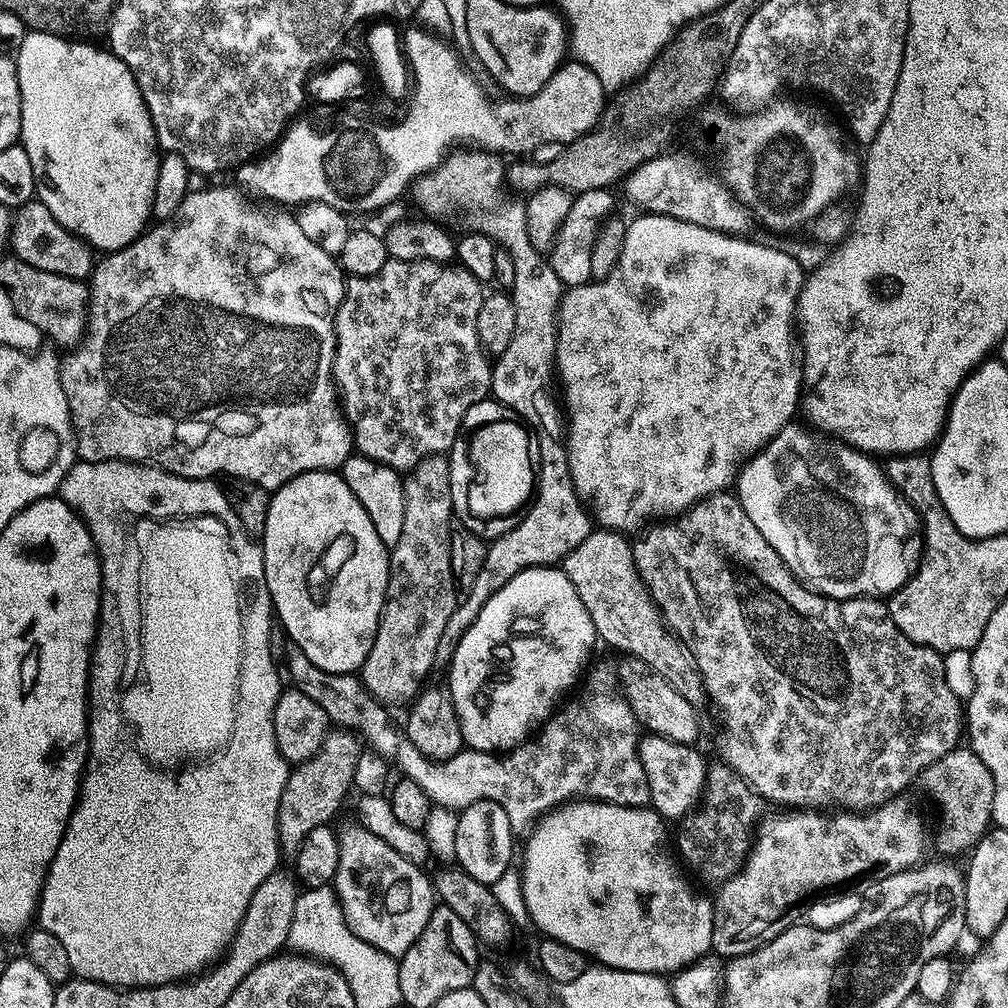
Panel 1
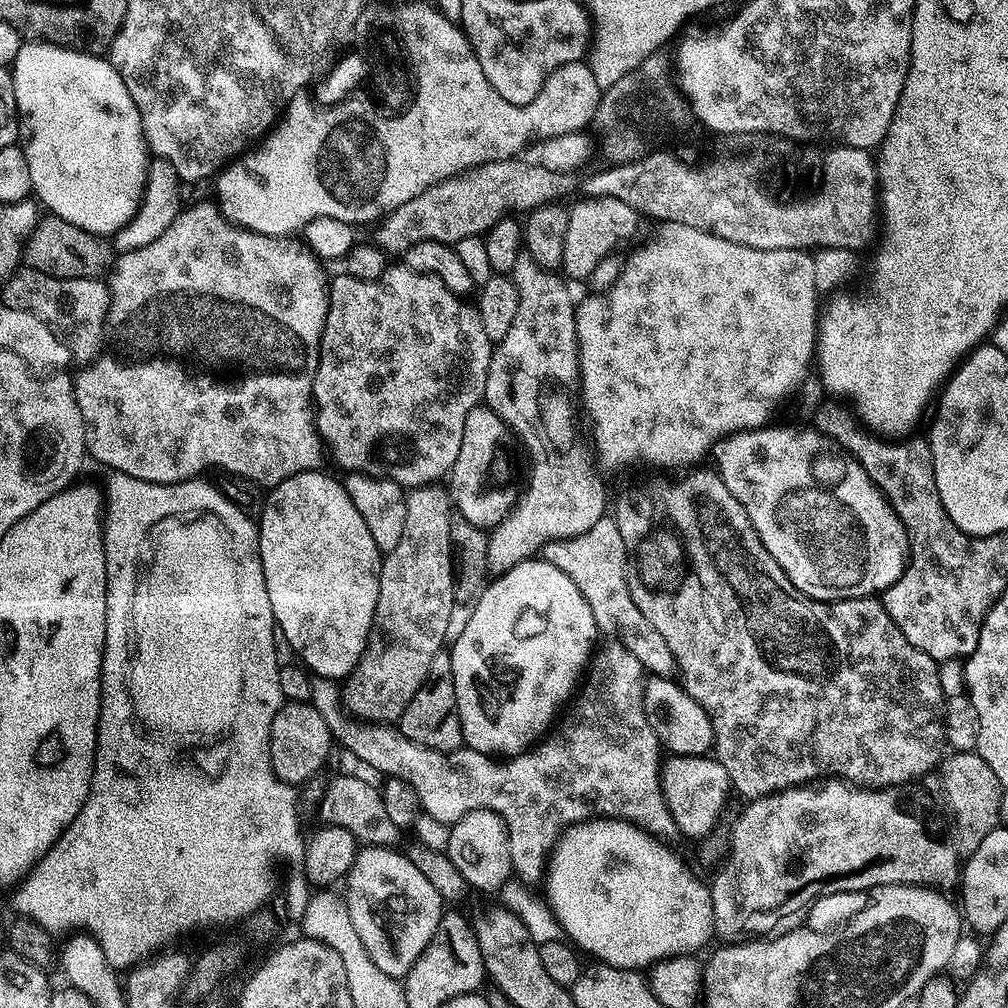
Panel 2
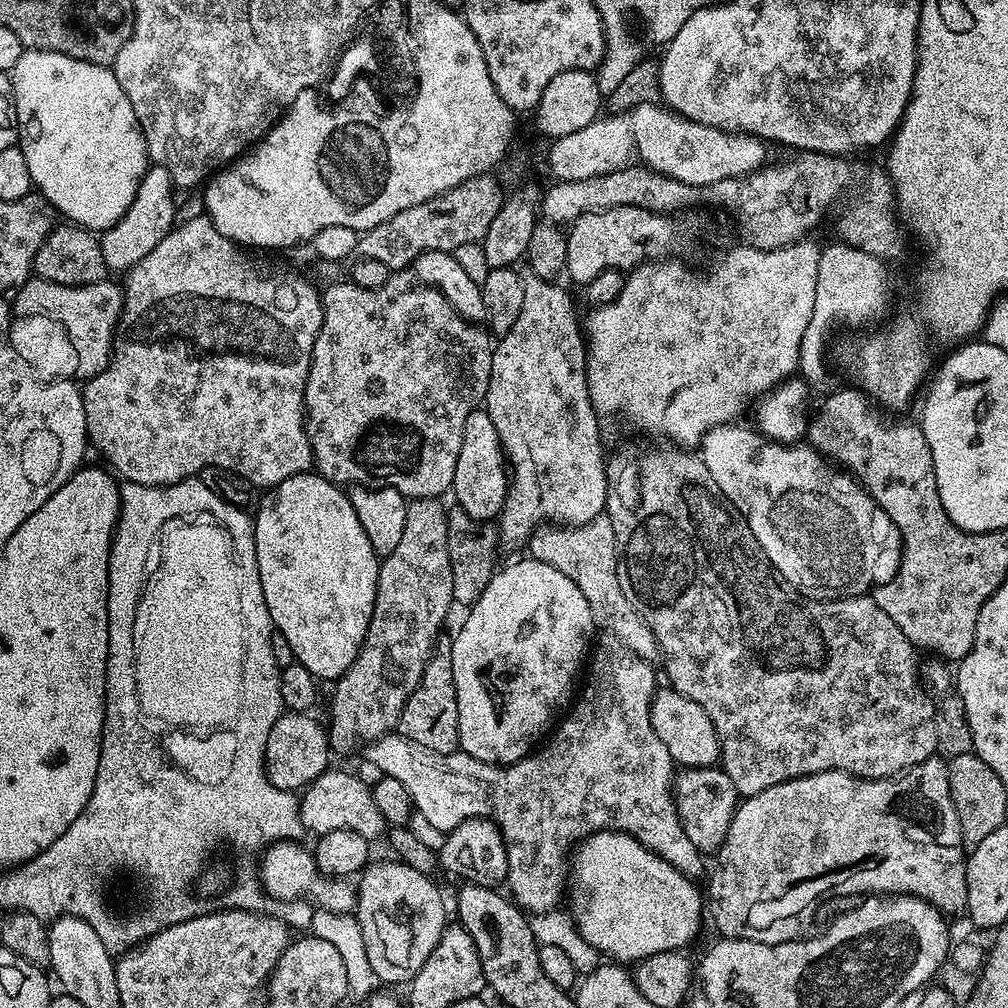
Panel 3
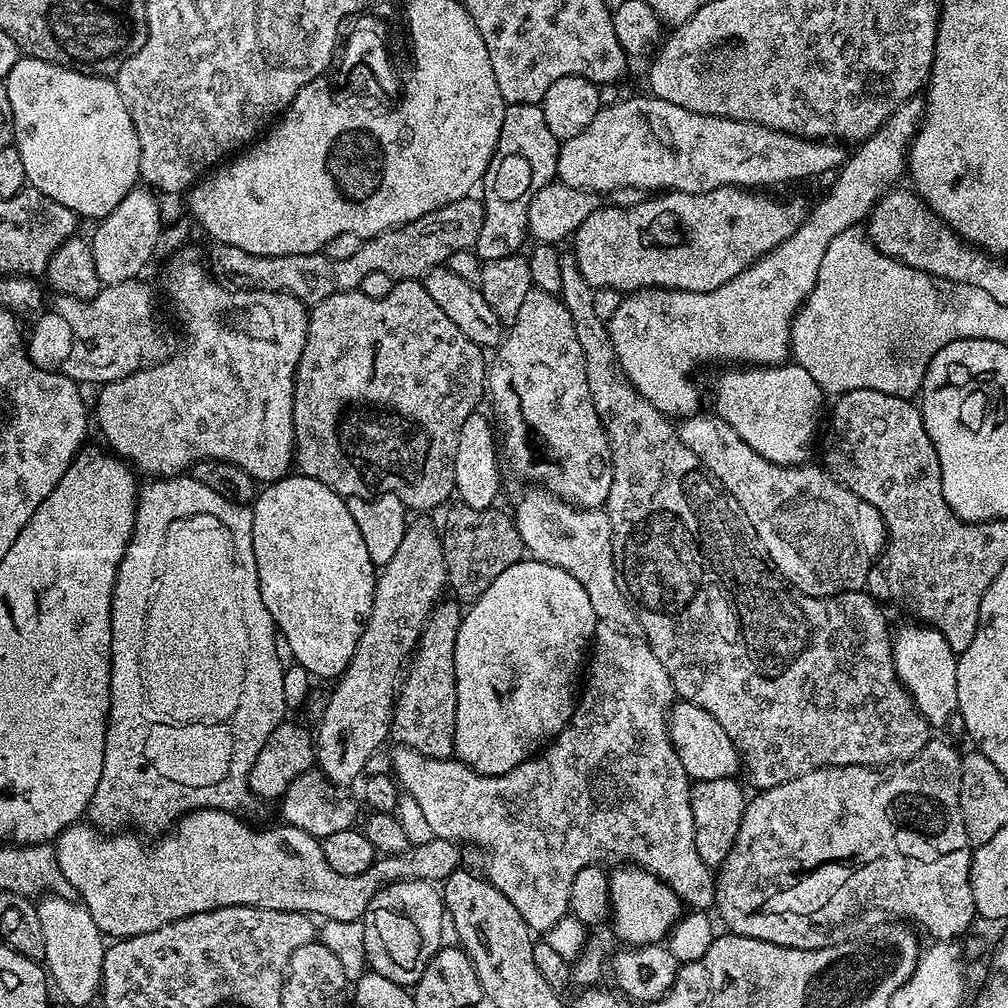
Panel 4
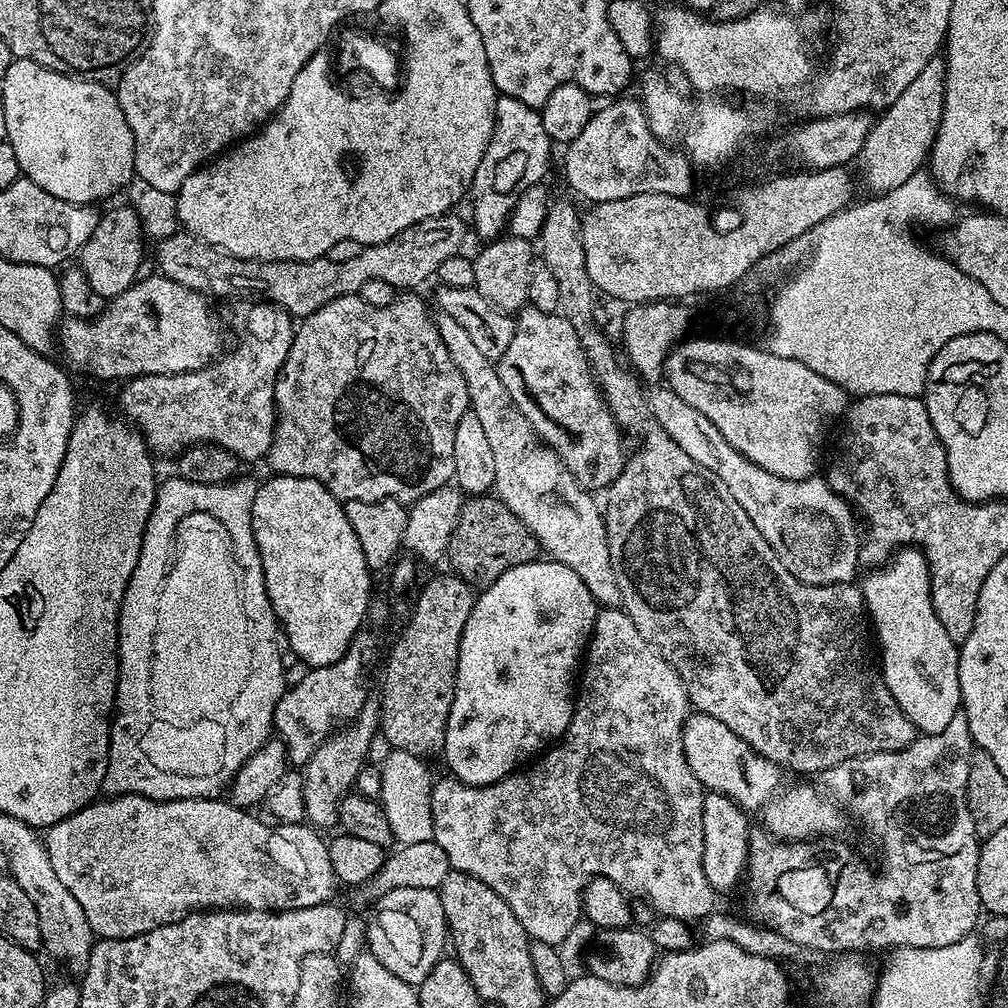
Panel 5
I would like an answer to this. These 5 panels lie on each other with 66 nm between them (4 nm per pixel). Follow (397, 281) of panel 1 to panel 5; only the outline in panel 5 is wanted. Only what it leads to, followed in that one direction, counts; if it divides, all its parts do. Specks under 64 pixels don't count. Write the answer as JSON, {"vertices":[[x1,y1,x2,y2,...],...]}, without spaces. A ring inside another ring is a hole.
{"vertices":[[400,294,397,295,396,301,390,306,379,308,378,306,370,306,370,302,366,302,360,295,343,296,342,298,334,298,330,302,326,302,314,314,303,317,299,321,298,327,295,329,292,345,290,346,290,354,286,358,286,362,280,371,280,377,276,380,276,435,272,438,272,449,266,457,267,463,272,463,272,472,282,476,297,476,298,478,306,478,318,482,327,490,331,496,336,497,341,502,350,500,361,500,362,502,378,502,379,500,399,500,405,506,411,506,423,496,429,496,432,492,437,492,439,488,451,485,453,483,456,471,454,470,454,430,458,426,458,422,470,410,470,393,468,390,466,378,463,377,462,370,454,364,450,352,443,344,439,330,436,328,436,321,433,313,428,313,428,308,422,301,416,297,416,294]]}

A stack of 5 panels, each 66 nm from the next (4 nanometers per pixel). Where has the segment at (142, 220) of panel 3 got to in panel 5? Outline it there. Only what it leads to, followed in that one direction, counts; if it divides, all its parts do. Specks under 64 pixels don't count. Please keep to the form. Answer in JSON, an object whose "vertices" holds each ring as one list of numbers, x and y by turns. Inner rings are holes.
{"vertices":[[124,204,124,207,110,211,100,216,100,222,95,227,94,234,84,243,80,251,80,267,87,276,95,295,104,296,109,300,125,292,139,275,138,268,142,262,142,238,144,231,140,218,134,209]]}

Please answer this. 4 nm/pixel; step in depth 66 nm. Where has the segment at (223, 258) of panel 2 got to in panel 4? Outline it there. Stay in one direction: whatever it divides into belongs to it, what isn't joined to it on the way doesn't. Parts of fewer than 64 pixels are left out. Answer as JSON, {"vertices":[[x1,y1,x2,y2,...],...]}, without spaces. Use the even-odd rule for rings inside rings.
{"vertices":[[184,248,164,268,164,292,172,299,180,320,184,323,184,332,188,337,184,340,184,349,173,354,169,360,161,359,151,366,145,366,131,372,130,375,103,385,96,396,96,412,94,408,94,424,100,427,104,435,103,443,121,460,127,462,137,473,145,472,148,478,171,478,187,473,193,464,199,460,225,460,250,474,253,480,267,486,274,480,282,480,289,475,294,464,296,439,292,425,292,407,294,406,294,386,296,385,296,371,298,362,302,358,302,350,306,346,308,333,309,309,301,300,285,292,251,292,237,290,225,286,221,281,213,278,197,252,192,248]]}

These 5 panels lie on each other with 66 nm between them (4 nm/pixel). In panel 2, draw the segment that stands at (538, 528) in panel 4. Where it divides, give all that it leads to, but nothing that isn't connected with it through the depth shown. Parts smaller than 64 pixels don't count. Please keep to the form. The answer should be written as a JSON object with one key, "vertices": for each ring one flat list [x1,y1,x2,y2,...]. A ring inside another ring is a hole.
{"vertices":[[605,514,598,522,594,522,594,526,586,530,586,534,578,534,569,540,550,542,542,549,542,556,554,566,558,566,558,570,562,570,562,574,566,574,566,578,570,578,574,586,578,586,578,594,586,598,586,606,590,606,590,614,594,614,597,629,605,637,615,637,622,646,626,646,626,650,630,650,636,662,644,667,645,673,661,676,667,680,677,675,676,659,674,654,670,654,670,646,666,646,666,638,662,638,662,634,658,634,658,630,654,630,654,626,646,622,642,610,638,610,638,606,634,606,634,598,630,598,626,542,620,538,618,526,611,515]]}

